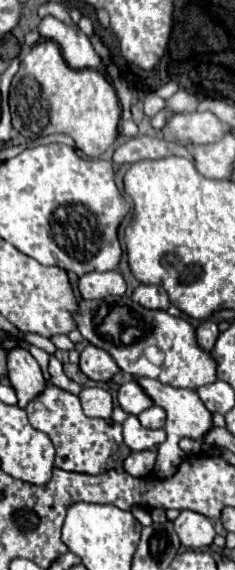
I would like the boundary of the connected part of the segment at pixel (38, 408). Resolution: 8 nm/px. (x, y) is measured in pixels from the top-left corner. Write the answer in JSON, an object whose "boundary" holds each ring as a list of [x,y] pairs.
{"boundary":[[[48,384],[46,390],[28,402],[26,406],[28,420],[32,428],[48,434],[56,448],[56,468],[68,472],[84,472],[84,474],[104,474],[106,470],[120,470],[122,462],[130,454],[128,446],[122,440],[122,426],[112,420],[88,418],[82,412],[78,396]]]}

